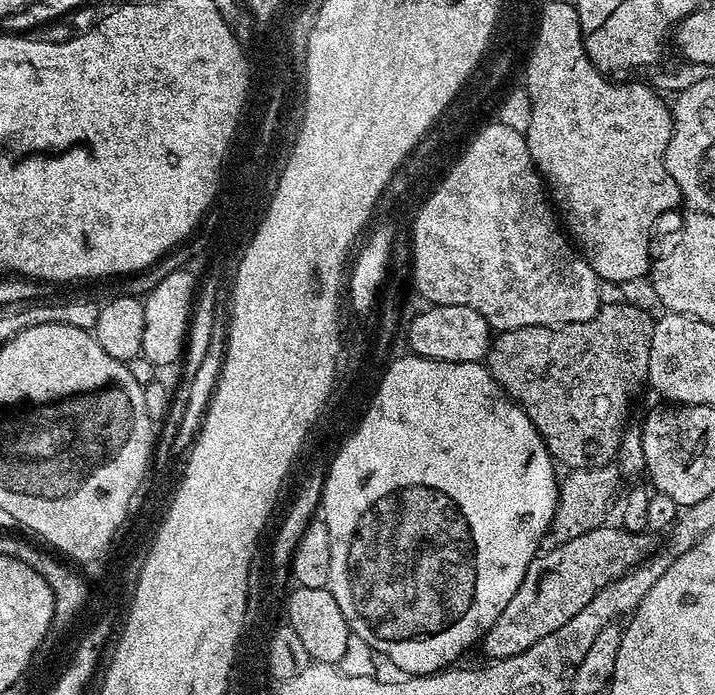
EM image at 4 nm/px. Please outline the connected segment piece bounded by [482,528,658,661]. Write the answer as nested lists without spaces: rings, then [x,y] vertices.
[[[596,528],[558,546],[556,550],[537,554],[526,570],[526,578],[522,578],[522,586],[514,590],[514,598],[506,602],[506,610],[498,614],[498,622],[494,622],[494,626],[490,626],[490,630],[484,635],[482,647],[488,655],[487,659],[505,660],[514,654],[522,654],[522,650],[530,650],[534,642],[546,638],[546,634],[554,634],[558,626],[566,626],[566,622],[570,622],[570,618],[574,618],[574,614],[578,614],[578,610],[582,610],[582,606],[586,606],[586,602],[590,602],[590,598],[594,598],[594,594],[602,586],[626,575],[656,551],[657,541],[654,542],[651,538],[653,539],[647,531],[626,532],[623,528]]]

